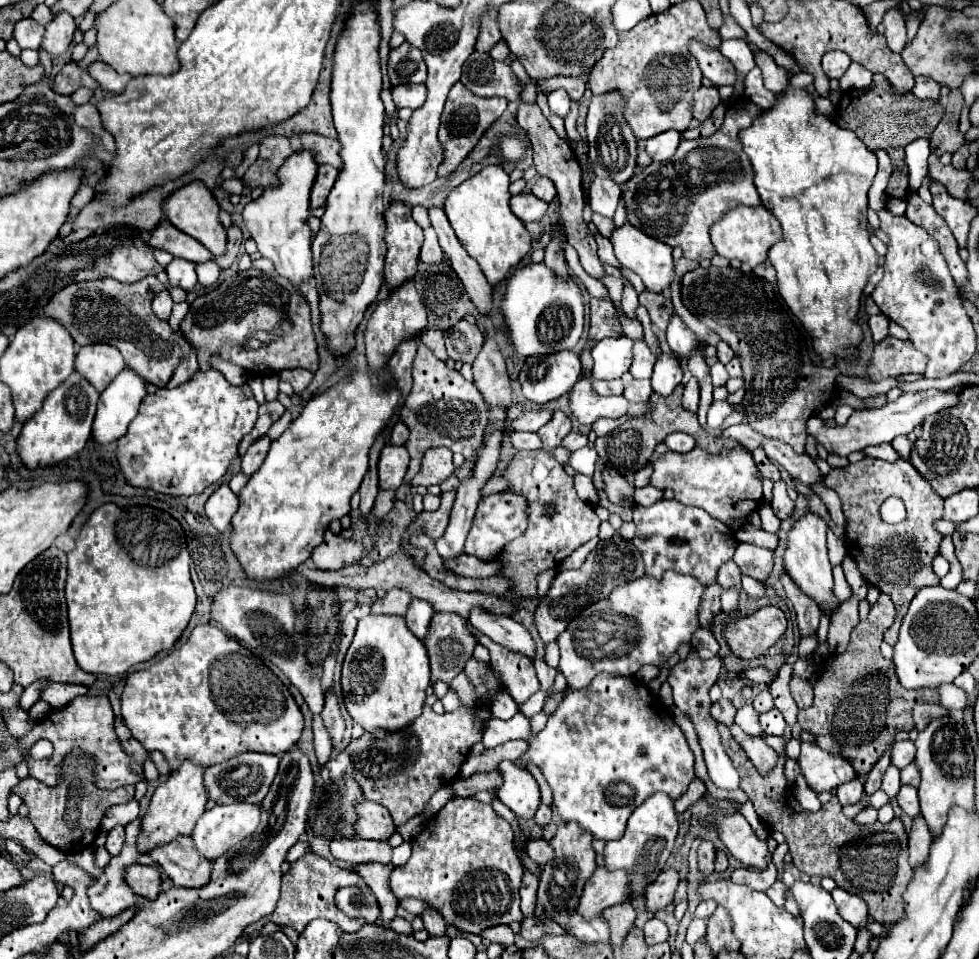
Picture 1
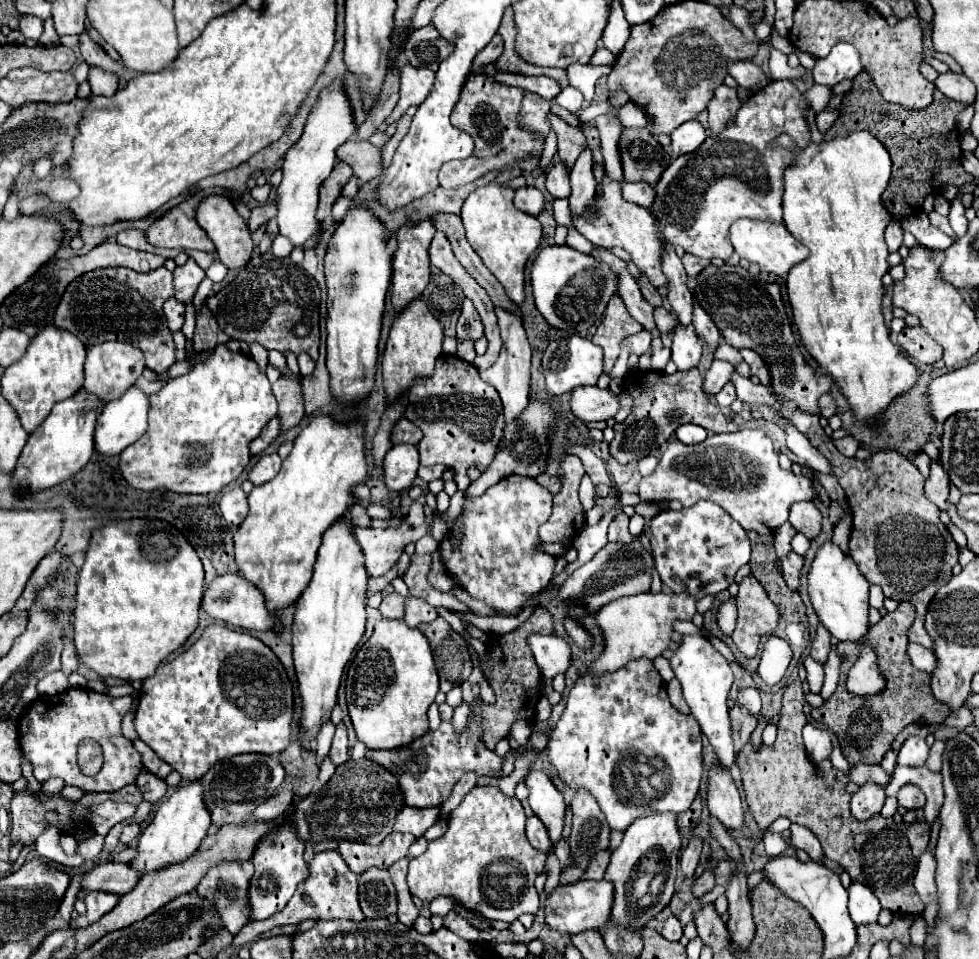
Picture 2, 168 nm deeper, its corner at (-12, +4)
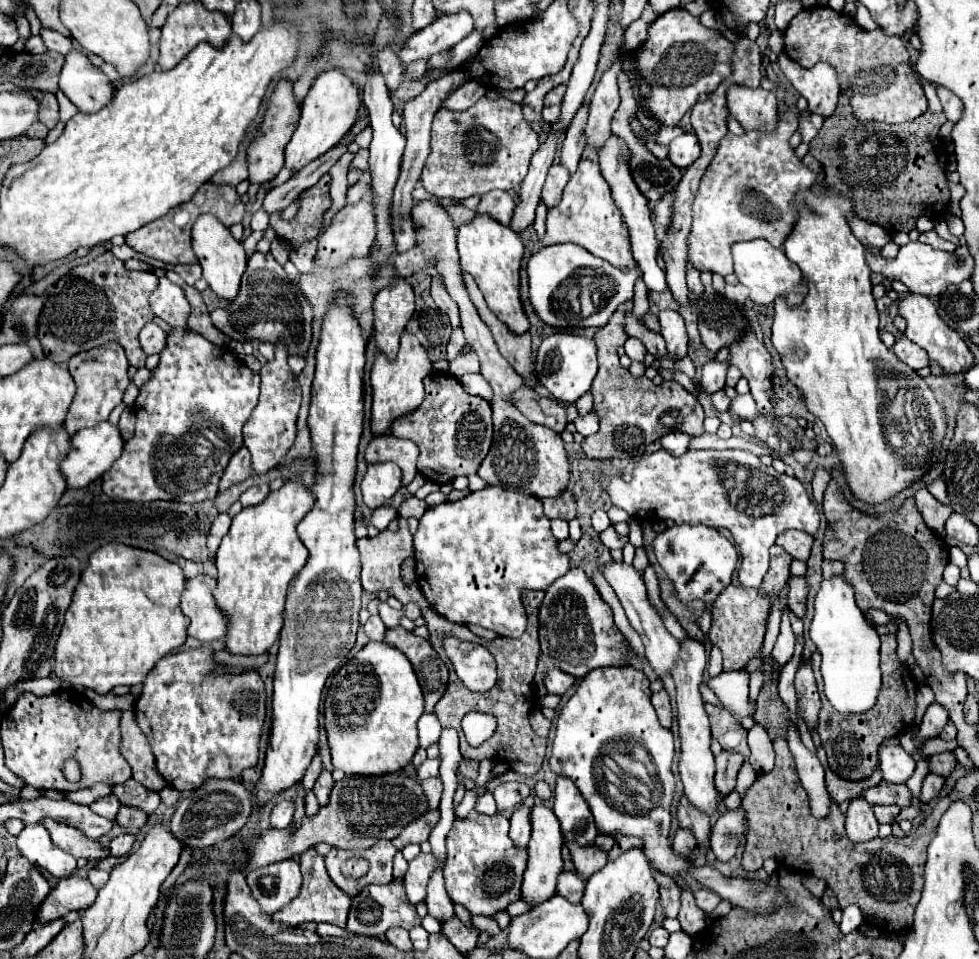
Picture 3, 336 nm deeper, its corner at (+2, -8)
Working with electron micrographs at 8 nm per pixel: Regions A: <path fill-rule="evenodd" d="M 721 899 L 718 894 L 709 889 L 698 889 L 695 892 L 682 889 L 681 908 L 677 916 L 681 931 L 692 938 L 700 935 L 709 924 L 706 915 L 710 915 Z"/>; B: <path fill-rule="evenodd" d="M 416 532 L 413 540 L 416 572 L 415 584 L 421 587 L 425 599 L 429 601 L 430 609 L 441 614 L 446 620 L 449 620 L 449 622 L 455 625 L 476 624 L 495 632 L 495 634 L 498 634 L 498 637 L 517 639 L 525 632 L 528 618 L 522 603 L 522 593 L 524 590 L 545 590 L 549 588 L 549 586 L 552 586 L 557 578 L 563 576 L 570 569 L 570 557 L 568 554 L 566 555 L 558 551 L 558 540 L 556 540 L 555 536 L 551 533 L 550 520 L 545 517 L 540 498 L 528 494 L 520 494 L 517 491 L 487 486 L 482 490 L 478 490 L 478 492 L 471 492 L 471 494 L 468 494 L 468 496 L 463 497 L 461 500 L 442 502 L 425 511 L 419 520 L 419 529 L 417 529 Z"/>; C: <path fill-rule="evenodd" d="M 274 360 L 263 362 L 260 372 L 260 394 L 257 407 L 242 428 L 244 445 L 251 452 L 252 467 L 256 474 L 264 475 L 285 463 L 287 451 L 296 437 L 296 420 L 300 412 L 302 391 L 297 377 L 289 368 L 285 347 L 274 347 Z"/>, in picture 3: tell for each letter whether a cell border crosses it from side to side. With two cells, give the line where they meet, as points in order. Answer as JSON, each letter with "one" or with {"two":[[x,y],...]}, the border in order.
{"A":{"two":[[694,892],[695,903],[706,914]]},"B":"one","C":"one"}

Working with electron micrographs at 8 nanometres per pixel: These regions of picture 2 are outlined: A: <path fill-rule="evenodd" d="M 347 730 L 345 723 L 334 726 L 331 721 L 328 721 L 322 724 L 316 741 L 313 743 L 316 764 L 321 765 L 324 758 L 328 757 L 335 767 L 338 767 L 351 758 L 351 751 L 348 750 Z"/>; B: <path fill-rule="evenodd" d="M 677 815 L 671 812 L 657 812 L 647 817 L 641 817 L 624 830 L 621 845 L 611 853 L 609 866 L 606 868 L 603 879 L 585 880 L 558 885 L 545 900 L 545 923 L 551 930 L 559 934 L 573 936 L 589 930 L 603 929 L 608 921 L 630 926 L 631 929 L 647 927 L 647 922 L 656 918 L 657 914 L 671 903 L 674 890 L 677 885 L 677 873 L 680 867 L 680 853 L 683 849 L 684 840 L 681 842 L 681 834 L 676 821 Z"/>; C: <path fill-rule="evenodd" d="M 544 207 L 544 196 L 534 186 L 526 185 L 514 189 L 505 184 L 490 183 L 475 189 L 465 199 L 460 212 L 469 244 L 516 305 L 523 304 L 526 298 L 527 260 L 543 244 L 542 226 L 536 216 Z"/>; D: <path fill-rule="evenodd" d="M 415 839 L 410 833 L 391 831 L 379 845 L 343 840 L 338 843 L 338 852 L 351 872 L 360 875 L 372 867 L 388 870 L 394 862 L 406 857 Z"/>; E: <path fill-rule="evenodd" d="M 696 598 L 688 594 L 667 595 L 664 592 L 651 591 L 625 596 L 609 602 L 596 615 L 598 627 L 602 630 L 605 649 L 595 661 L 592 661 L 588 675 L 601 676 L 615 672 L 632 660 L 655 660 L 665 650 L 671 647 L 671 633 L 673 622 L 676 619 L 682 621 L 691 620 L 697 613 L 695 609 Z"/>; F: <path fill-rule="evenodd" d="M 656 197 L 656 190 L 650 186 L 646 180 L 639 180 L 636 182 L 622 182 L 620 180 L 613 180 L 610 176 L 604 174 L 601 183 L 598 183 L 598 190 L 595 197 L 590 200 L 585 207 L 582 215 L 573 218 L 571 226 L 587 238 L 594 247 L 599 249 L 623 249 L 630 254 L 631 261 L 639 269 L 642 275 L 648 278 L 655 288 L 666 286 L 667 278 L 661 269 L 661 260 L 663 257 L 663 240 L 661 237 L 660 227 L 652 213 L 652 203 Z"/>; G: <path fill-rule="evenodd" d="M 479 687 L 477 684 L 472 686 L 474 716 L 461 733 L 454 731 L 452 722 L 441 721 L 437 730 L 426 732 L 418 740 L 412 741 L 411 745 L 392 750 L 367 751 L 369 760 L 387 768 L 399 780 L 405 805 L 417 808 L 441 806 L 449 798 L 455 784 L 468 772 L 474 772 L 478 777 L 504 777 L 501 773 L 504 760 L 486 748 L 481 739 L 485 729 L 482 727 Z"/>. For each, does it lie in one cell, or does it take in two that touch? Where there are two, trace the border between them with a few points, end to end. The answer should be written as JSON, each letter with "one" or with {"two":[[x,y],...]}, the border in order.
{"A":{"two":[[336,726],[331,741],[328,756]]},"B":{"two":[[603,879],[609,880],[613,885],[613,903],[608,917],[609,920]]},"C":{"two":[[515,189],[512,198],[513,204],[518,209],[535,217]]},"D":"one","E":"one","F":{"two":[[623,182],[621,184],[621,196],[625,200],[651,211]]},"G":"one"}

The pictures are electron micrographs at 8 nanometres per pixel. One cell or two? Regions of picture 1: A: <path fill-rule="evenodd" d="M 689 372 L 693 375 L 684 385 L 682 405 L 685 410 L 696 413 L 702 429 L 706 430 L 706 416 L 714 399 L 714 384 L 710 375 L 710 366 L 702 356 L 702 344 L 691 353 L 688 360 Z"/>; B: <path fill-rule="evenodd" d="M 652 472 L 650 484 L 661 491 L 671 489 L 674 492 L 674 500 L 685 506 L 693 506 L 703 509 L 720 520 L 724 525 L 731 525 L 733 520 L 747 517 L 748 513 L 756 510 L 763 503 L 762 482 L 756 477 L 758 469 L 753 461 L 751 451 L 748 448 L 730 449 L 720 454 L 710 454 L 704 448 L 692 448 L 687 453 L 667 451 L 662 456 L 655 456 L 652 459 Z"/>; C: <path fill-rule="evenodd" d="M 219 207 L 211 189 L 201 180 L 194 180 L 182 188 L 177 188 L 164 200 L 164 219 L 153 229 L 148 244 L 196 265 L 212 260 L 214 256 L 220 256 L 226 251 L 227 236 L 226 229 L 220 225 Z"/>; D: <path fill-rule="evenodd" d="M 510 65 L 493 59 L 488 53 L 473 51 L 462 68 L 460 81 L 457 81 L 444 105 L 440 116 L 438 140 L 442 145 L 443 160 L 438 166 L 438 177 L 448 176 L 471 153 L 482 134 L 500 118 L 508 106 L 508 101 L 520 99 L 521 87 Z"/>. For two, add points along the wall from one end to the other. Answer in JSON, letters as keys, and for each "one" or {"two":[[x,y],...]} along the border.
{"A":{"two":[[694,376],[699,389],[696,413]]},"B":"one","C":{"two":[[164,219],[168,219],[178,229],[197,239],[214,255]]},"D":{"two":[[460,80],[479,96],[503,97],[507,101]]}}

